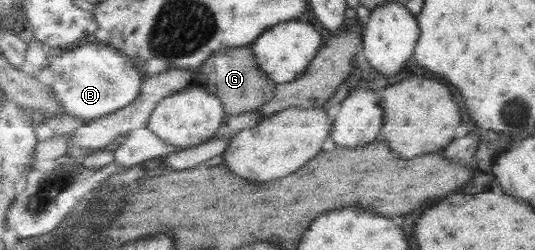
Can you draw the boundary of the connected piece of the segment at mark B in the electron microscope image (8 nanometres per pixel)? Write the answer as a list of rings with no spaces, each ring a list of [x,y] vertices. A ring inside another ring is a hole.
[[[95,39],[90,42],[92,44],[75,47],[62,56],[50,58],[49,66],[53,76],[50,85],[58,100],[61,100],[65,114],[81,118],[82,124],[131,105],[140,96],[147,76],[128,55],[118,51],[116,46]]]

